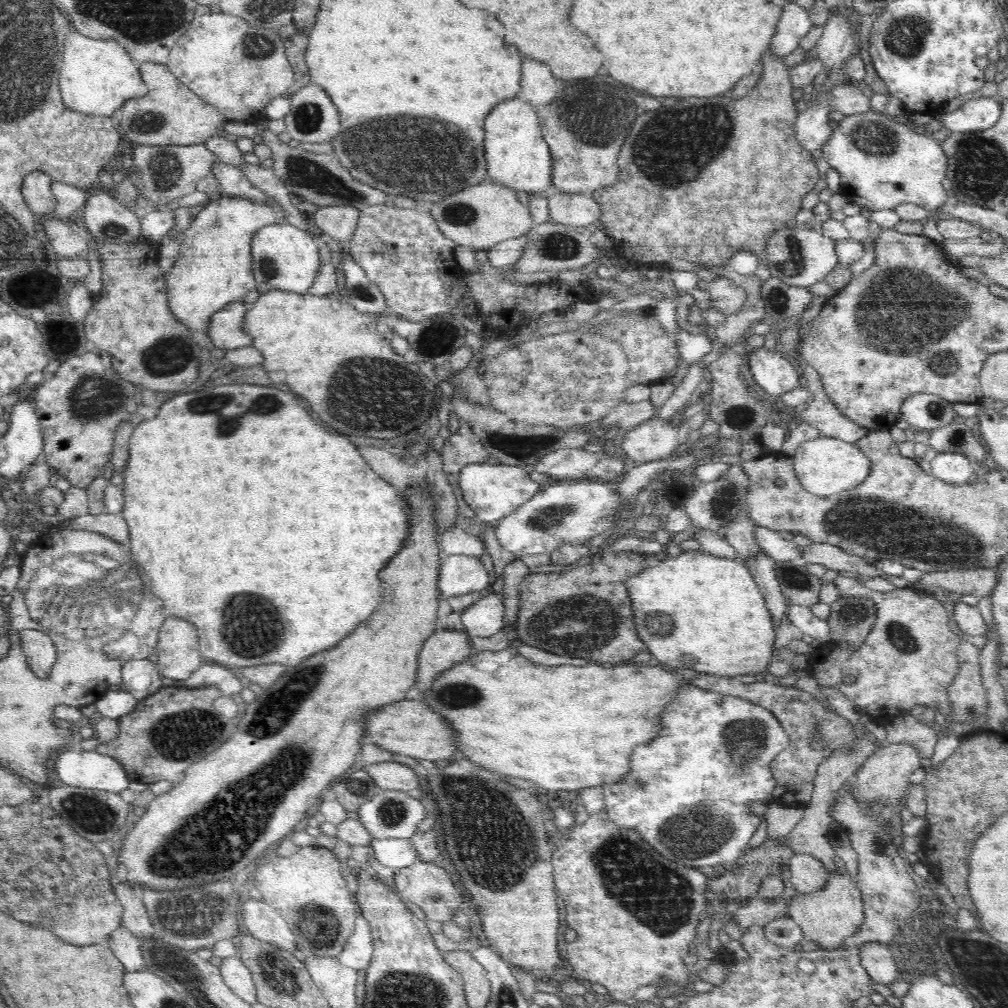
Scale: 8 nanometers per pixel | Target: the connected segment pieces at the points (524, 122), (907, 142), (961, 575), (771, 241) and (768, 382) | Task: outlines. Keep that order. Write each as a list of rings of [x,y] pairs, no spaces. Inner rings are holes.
[[[517,96],[500,101],[484,122],[484,150],[488,179],[502,184],[512,191],[524,191],[531,197],[546,191],[552,185],[552,157],[548,143],[543,139],[539,118],[534,107]]]
[[[872,110],[844,115],[821,146],[822,160],[840,175],[842,196],[860,208],[892,210],[902,202],[912,202],[937,210],[948,200],[944,187],[948,161],[941,147],[941,137],[921,128],[912,131],[905,123]]]
[[[970,569],[922,573],[914,587],[941,586],[956,594],[972,594],[978,599],[992,594],[999,582],[999,570]]]
[[[788,227],[774,231],[768,238],[763,250],[765,266],[770,276],[781,280],[788,286],[810,287],[826,278],[827,274],[839,266],[835,251],[835,240],[824,236],[818,228]]]
[[[780,348],[749,349],[748,364],[754,382],[770,396],[778,397],[800,386],[800,375],[782,356]]]

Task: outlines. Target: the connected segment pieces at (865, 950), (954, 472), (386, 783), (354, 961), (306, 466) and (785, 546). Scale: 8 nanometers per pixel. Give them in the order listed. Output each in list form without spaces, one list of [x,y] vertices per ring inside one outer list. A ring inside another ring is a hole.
[[[866,943],[860,947],[861,965],[867,970],[874,983],[888,985],[898,978],[897,961],[891,948],[884,943]]]
[[[940,452],[930,462],[932,475],[941,478],[950,484],[967,483],[974,473],[972,461],[964,454],[956,452]]]
[[[381,762],[364,769],[381,790],[409,792],[419,785],[416,773],[405,764]]]
[[[360,912],[354,924],[353,934],[345,940],[345,944],[344,950],[341,950],[335,958],[342,966],[353,968],[356,971],[365,969],[373,956],[373,939],[371,926]]]
[[[224,384],[206,388],[203,393],[178,392],[162,404],[152,420],[135,427],[129,446],[128,466],[122,472],[124,508],[120,513],[129,527],[128,543],[134,565],[144,570],[144,574],[150,578],[150,591],[162,599],[167,614],[187,620],[197,628],[200,653],[206,660],[230,666],[231,669],[273,663],[294,668],[308,655],[336,646],[342,638],[346,638],[346,634],[356,630],[362,618],[368,618],[382,602],[382,584],[378,580],[378,572],[401,549],[410,532],[409,513],[403,495],[390,488],[370,470],[348,436],[326,430],[322,424],[318,424],[318,420],[310,418],[308,412],[297,404],[292,393],[254,384]],[[274,402],[278,402],[278,408],[272,408]],[[232,420],[236,422],[236,428],[226,430]]]
[[[756,525],[756,528],[754,528],[754,537],[761,550],[773,558],[775,562],[799,562],[801,558],[799,545],[792,542],[792,540],[784,540],[778,531],[772,531]]]

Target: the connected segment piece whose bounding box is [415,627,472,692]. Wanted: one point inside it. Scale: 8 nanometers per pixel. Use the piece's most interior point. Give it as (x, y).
(445, 648)

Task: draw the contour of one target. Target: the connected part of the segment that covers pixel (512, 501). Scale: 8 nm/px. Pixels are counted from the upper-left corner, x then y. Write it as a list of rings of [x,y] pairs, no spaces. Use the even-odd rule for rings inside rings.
[[[495,461],[468,464],[459,475],[459,487],[466,504],[474,510],[475,518],[490,526],[512,514],[540,490],[540,485],[522,467],[507,466]]]

